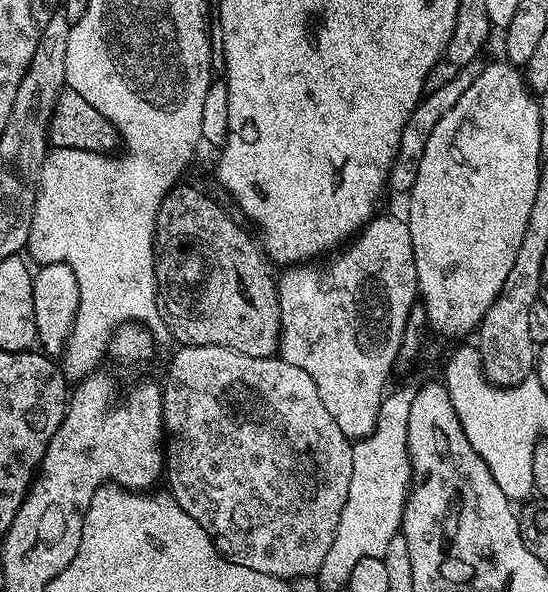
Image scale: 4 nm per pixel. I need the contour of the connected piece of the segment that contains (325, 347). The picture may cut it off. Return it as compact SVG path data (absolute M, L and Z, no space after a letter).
M280 323L279 356L294 367L302 367L318 387L326 411L334 415L342 435L355 443L362 437L368 437L378 423L380 405L374 405L374 391L358 391L358 375L344 373L344 355L330 355L330 341L310 341L304 339L304 329L290 329L286 323Z

